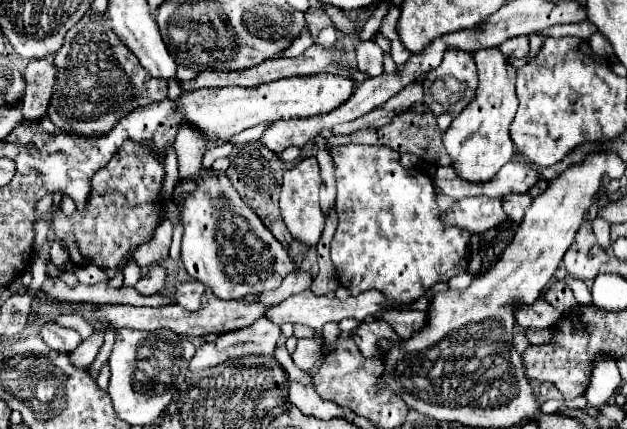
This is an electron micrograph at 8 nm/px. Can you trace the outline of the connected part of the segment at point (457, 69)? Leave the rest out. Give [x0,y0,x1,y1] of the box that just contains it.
[428,49,478,95]

